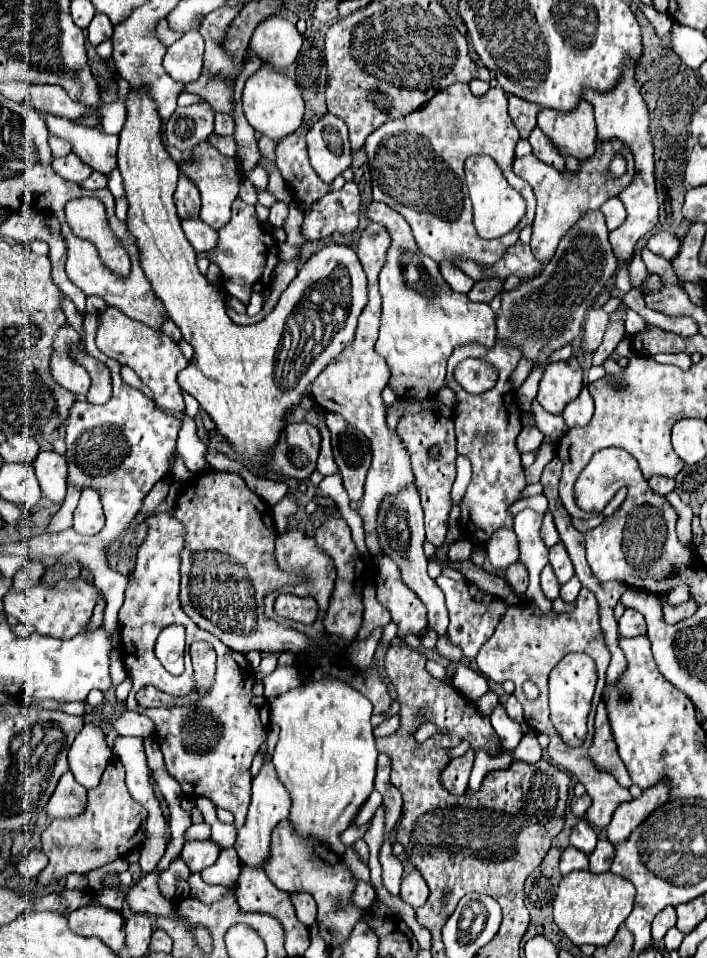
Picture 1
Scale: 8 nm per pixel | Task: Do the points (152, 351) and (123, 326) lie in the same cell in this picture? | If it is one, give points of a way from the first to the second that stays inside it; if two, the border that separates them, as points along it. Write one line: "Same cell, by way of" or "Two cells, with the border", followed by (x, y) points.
Same cell, by way of (129, 347)

